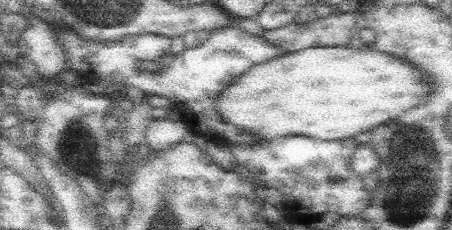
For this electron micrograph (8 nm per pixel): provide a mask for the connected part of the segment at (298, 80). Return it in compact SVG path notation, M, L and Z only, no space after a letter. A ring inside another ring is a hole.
M308 47L257 64L219 92L215 109L225 123L233 123L267 142L291 135L333 141L374 130L377 125L393 121L417 103L427 102L427 91L433 86L431 79L423 77L421 71L415 71L411 63L371 51L371 47L365 51L353 51L347 47Z

